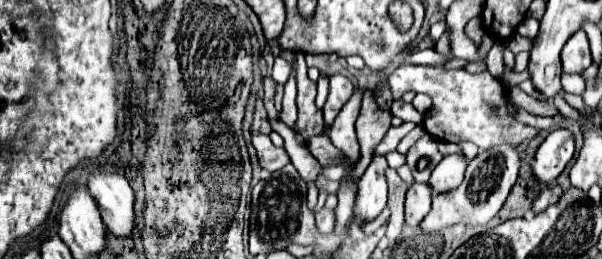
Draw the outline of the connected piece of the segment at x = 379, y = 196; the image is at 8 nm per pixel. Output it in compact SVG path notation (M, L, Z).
M375 156L361 180L357 182L357 200L355 200L355 218L365 224L375 220L387 206L387 180L385 180L387 160Z

